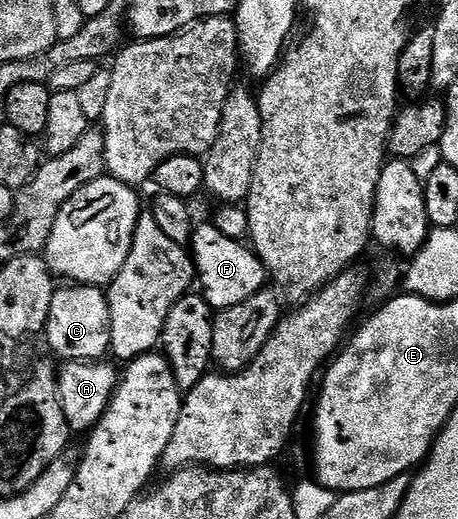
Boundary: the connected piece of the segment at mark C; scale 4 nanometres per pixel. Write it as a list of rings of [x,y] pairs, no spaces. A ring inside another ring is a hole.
[[[82,285],[56,286],[45,328],[46,337],[52,353],[60,355],[60,360],[82,363],[102,360],[111,349],[111,318],[106,290]]]

